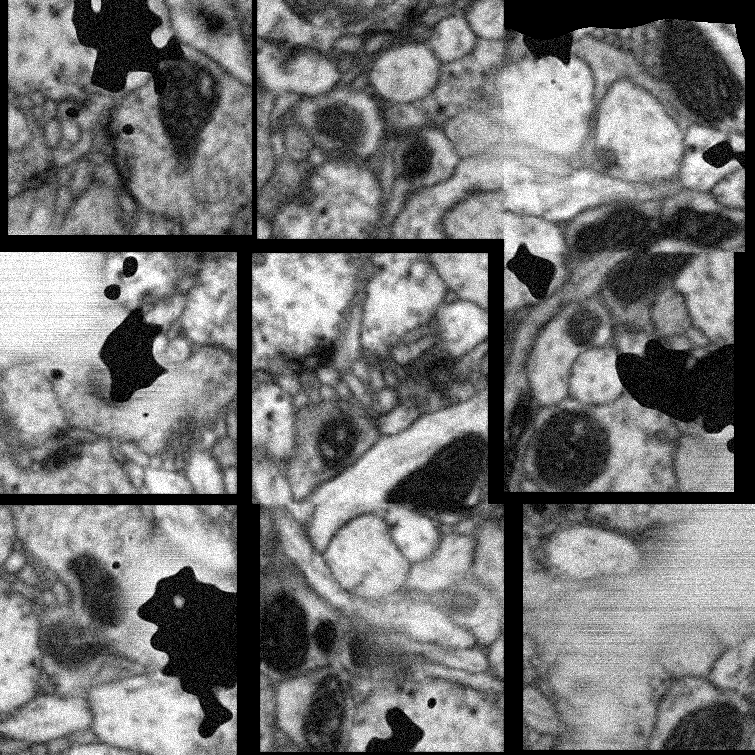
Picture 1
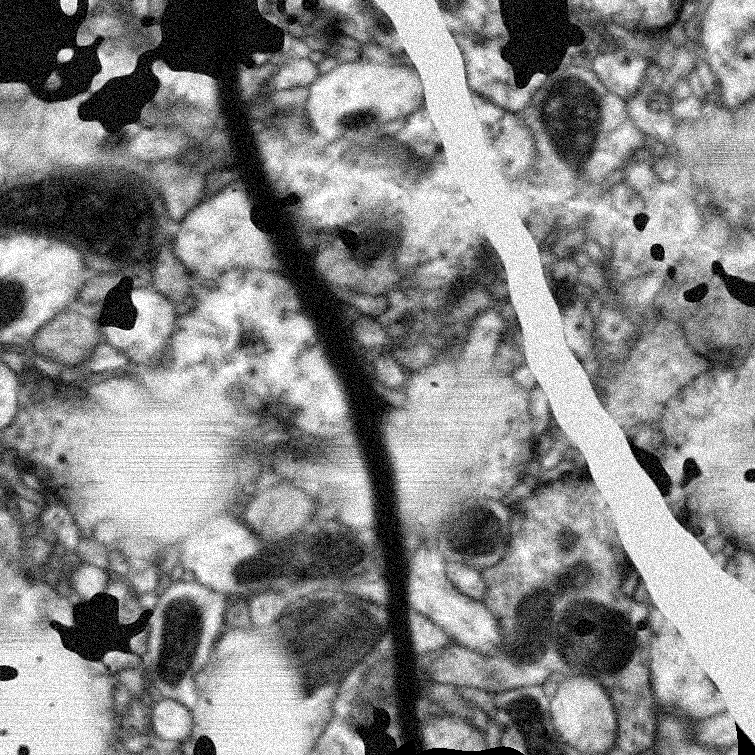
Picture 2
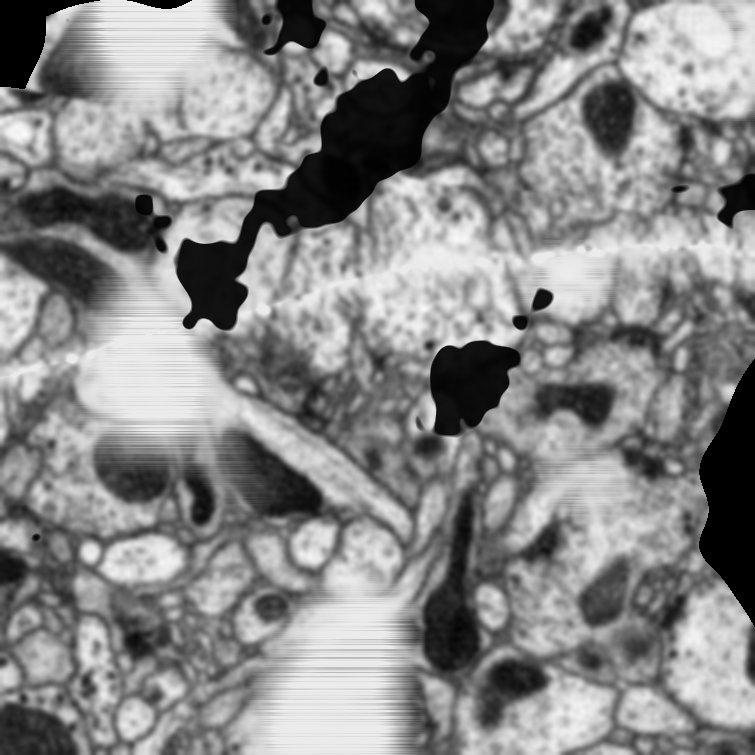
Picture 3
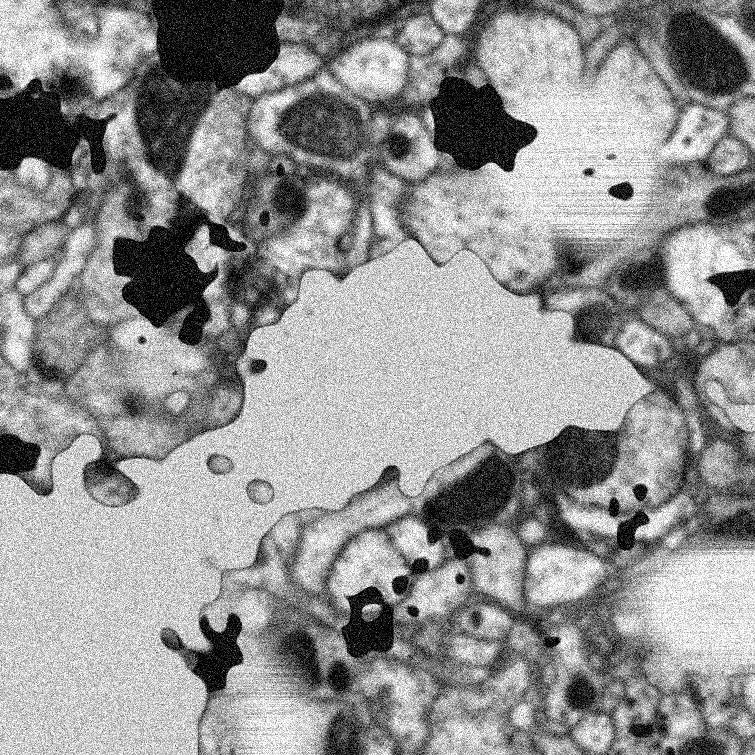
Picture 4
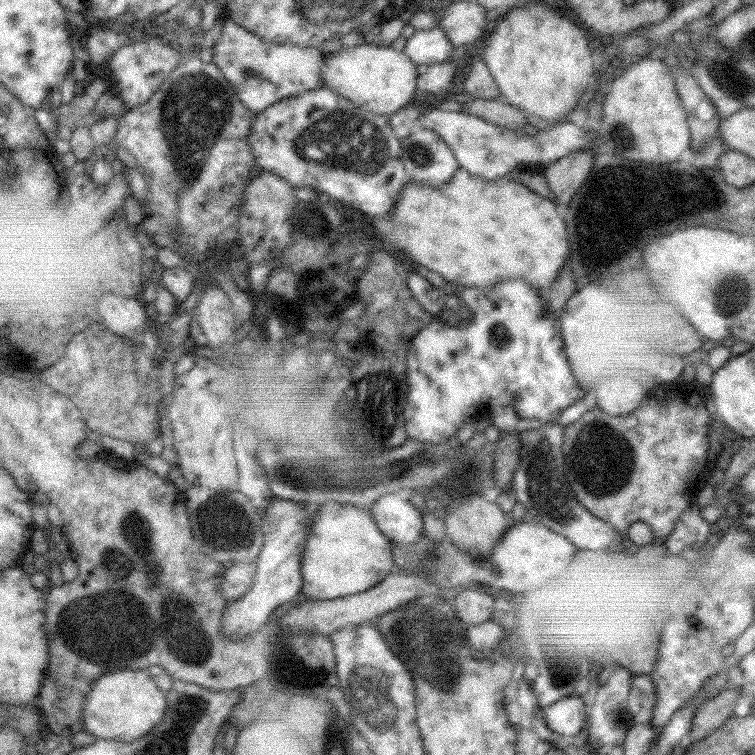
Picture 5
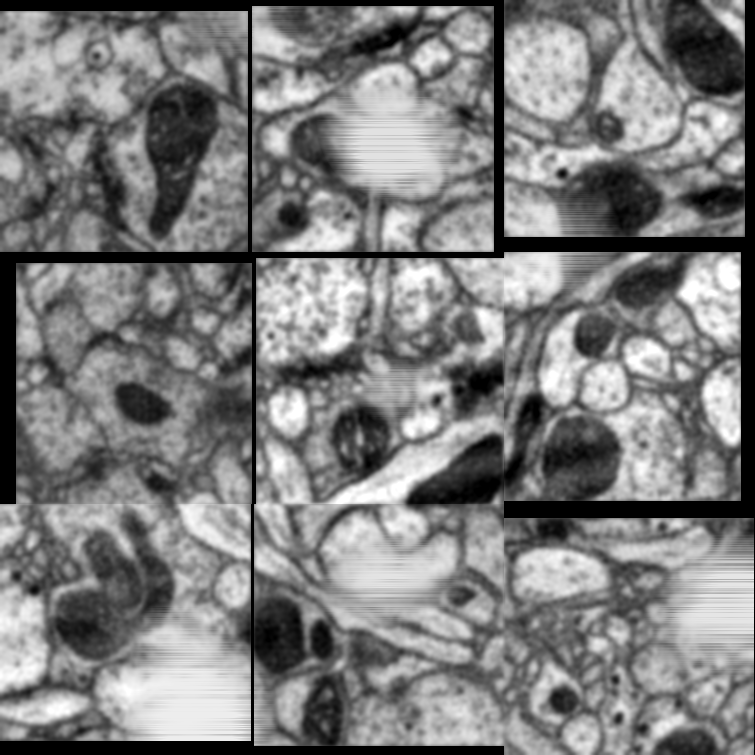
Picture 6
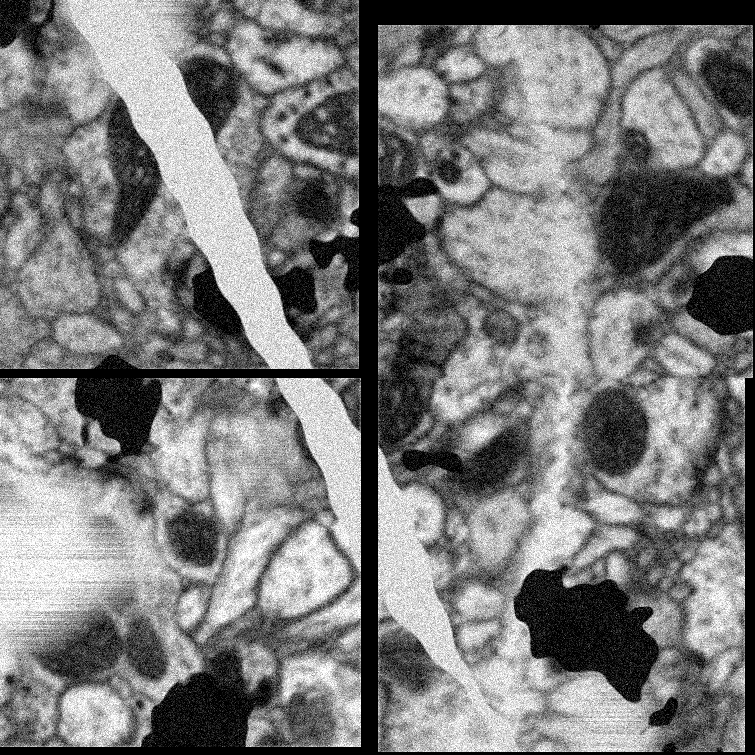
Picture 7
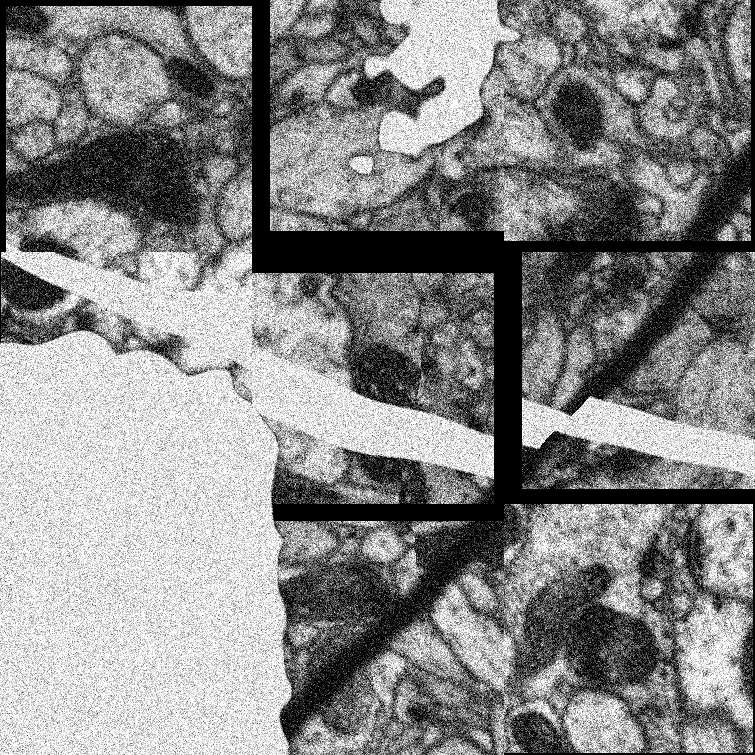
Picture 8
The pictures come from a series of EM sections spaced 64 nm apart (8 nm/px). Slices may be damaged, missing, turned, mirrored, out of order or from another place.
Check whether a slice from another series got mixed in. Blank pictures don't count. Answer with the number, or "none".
none

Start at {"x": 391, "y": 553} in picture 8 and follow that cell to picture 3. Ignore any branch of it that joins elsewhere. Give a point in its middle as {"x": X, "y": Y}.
{"x": 310, "y": 546}

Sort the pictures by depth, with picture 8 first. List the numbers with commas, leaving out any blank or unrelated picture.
8, 2, 5, 7, 4, 6, 1, 3

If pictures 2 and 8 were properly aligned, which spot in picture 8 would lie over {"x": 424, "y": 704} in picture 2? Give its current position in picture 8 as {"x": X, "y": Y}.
{"x": 444, "y": 729}

